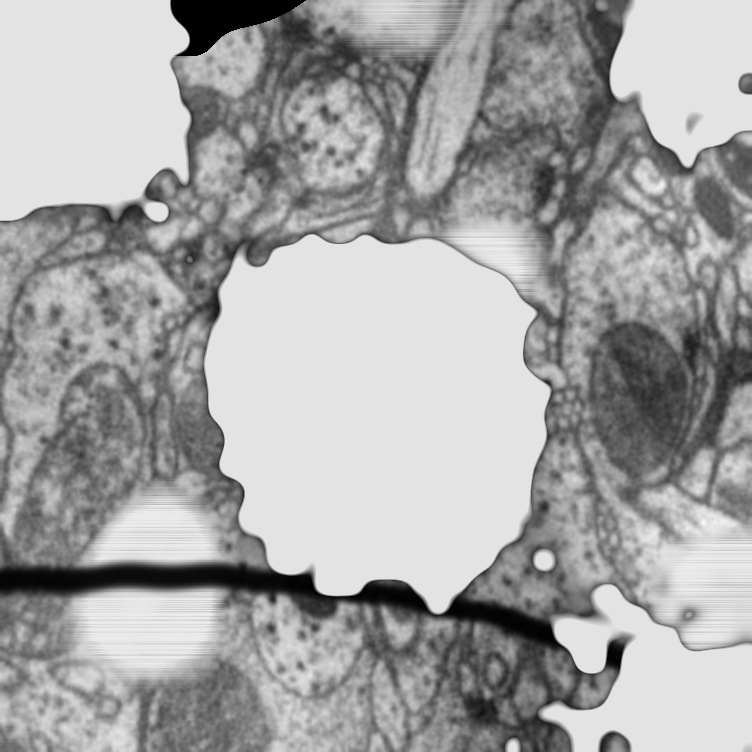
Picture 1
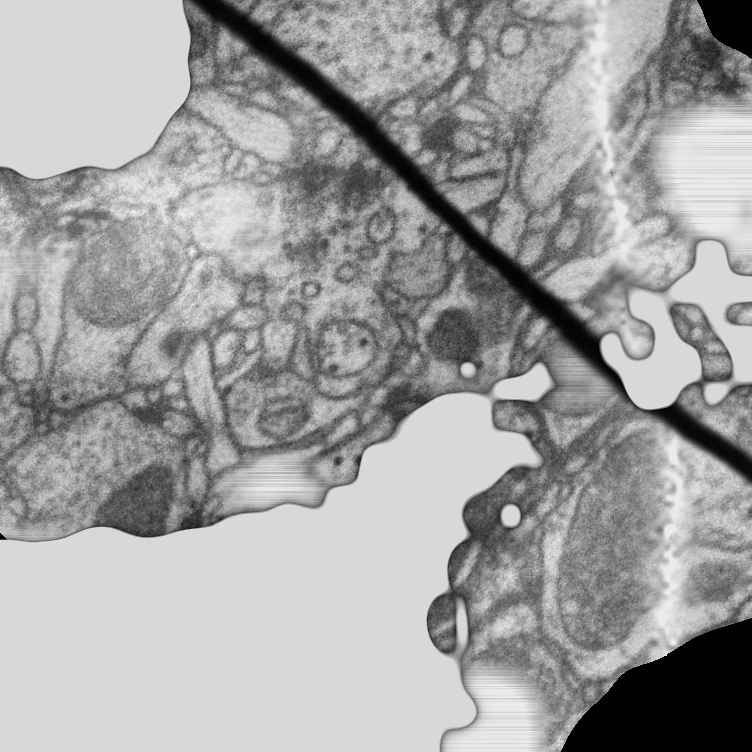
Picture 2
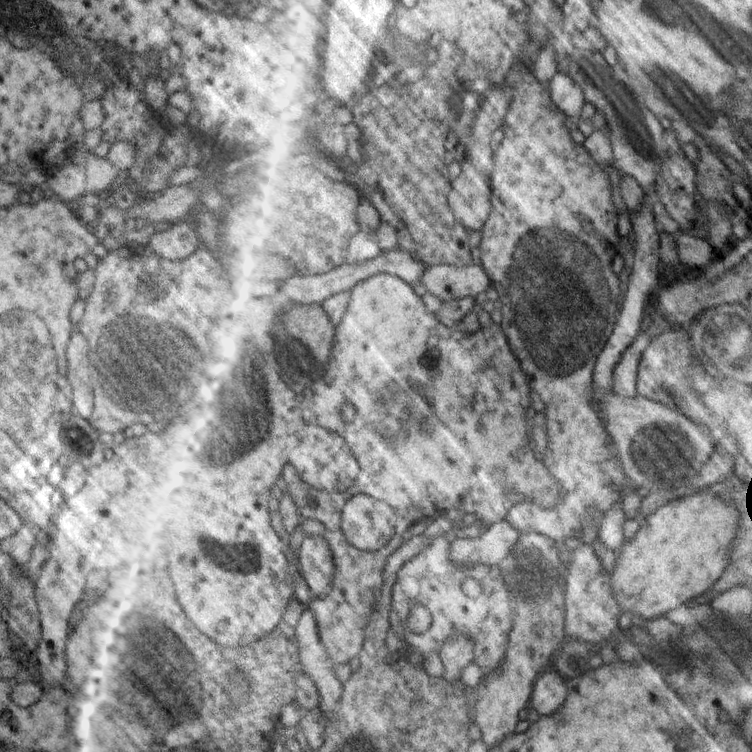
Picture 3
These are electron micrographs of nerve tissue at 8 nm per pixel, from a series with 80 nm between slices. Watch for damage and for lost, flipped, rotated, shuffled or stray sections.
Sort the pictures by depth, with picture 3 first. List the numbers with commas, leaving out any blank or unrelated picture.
3, 1, 2

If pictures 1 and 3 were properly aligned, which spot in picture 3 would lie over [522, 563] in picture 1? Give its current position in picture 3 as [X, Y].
[450, 460]

